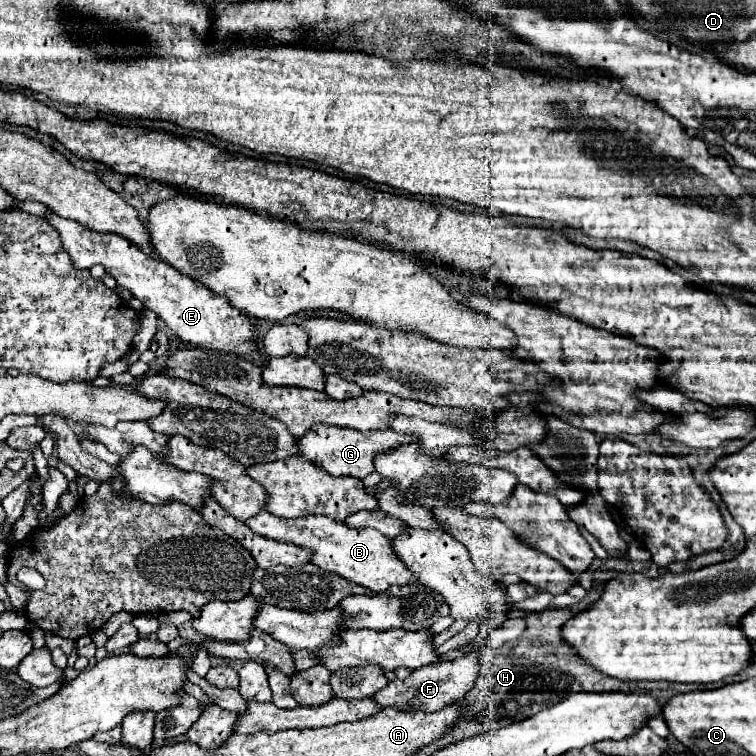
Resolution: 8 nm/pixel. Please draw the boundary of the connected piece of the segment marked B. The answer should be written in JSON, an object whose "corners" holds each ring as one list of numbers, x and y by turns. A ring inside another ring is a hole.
{"corners":[[263,510,255,518,247,520,247,526,255,530,255,534,271,538,271,540,281,540,289,542,295,546,303,546,313,550,313,564,319,566,321,570,335,572,355,584,367,586,373,592,385,592,389,586,407,586,417,582,417,576,411,574,411,570,397,558,391,546,391,538,383,536,379,530,373,528,349,528,343,522,335,522,327,516,303,516,303,518,293,518,293,520,283,520,273,516,271,512]]}

